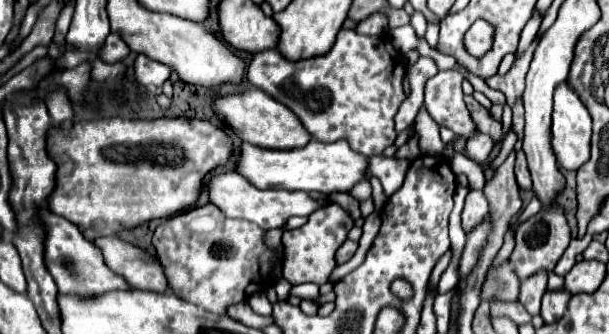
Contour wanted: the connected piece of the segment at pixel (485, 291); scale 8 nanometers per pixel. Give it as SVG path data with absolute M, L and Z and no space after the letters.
M505 261L499 267L489 267L487 275L485 275L485 283L481 287L481 301L505 301L505 303L513 303L519 297L519 287L521 287L521 279L519 275L513 271L511 263Z

